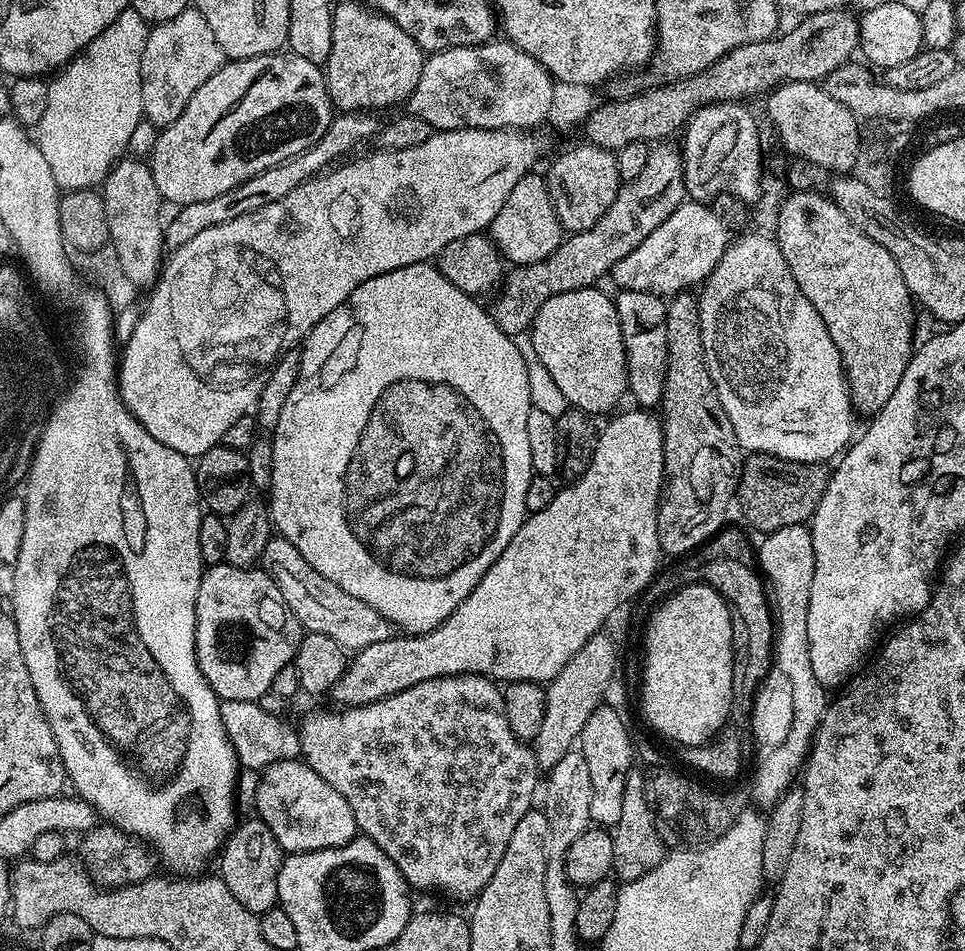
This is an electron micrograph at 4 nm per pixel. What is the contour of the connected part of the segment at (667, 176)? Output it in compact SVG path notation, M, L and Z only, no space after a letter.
M660 142L649 151L648 161L642 169L642 174L638 174L638 178L621 183L610 210L602 214L602 218L598 218L598 222L590 231L571 233L567 238L561 239L558 250L554 250L550 258L542 262L513 267L507 273L502 287L495 293L496 301L490 304L494 322L506 335L513 338L525 335L531 329L542 302L550 302L554 294L566 294L570 290L599 285L601 283L599 280L603 276L605 279L615 264L622 262L622 258L626 258L630 250L638 247L648 235L654 234L654 230L658 230L658 226L662 226L662 222L666 222L666 218L670 218L670 214L674 214L674 210L678 210L678 206L685 203L684 157L679 147L671 148L670 145L668 142Z

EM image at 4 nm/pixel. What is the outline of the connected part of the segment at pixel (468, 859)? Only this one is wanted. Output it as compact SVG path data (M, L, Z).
M443 676L426 682L418 682L418 686L410 686L398 694L390 694L385 700L378 700L346 708L343 706L335 709L337 712L312 712L308 716L308 736L306 732L306 762L346 802L350 810L354 810L354 822L357 829L368 839L374 841L384 853L391 858L394 866L403 874L413 889L437 888L456 900L468 900L480 895L480 891L494 878L494 870L498 870L498 862L502 862L502 854L506 854L506 846L510 846L510 834L514 834L514 826L522 822L522 814L533 811L532 799L537 799L538 784L536 779L541 779L542 769L536 762L535 751L525 741L514 734L510 722L506 718L504 693L497 681L488 676Z

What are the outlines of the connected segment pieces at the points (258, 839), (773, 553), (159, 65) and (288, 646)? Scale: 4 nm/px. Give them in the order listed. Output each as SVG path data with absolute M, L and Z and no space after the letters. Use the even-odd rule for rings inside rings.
M259 818L251 819L241 819L228 833L224 846L218 853L218 875L226 882L226 886L230 886L230 894L234 894L234 898L238 898L246 910L259 914L277 907L278 870L286 853L278 846L278 838L270 834L270 826L266 826L266 822Z
M808 524L782 526L782 530L769 532L761 540L764 541L758 544L758 568L766 577L774 597L774 659L771 671L790 682L794 704L793 725L784 739L775 745L777 748L757 766L756 777L752 780L753 798L761 804L761 809L768 810L793 787L795 780L792 779L795 776L797 779L798 773L803 769L808 753L812 750L812 737L822 722L830 696L814 676L810 639L807 638L810 586L814 582L816 569L811 527Z
M189 7L178 18L170 18L149 27L146 50L142 50L142 106L144 119L163 130L186 110L190 98L211 76L226 63L222 46L214 38L206 18L195 8Z
M227 562L205 567L198 586L196 603L196 661L221 701L259 702L272 690L275 680L281 679L284 667L296 659L302 627L290 607L283 601L282 591L260 566L239 568Z

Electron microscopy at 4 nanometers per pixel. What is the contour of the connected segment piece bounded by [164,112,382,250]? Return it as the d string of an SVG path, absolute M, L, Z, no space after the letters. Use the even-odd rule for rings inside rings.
M340 112L333 115L330 126L322 138L314 146L310 146L302 154L298 154L280 165L270 166L254 178L249 178L241 185L234 186L218 198L204 198L192 200L189 204L175 209L176 217L167 221L164 230L164 242L169 249L175 250L186 246L194 234L202 234L210 226L222 226L222 222L230 222L233 218L242 218L242 214L250 214L254 210L262 210L262 206L270 206L270 202L278 202L278 198L286 198L290 190L294 190L299 184L305 184L325 171L333 162L339 161L346 152L350 151L355 144L368 140L379 133L382 124L373 113L370 112ZM331 160L336 160L332 161ZM328 164L328 165L327 165Z

